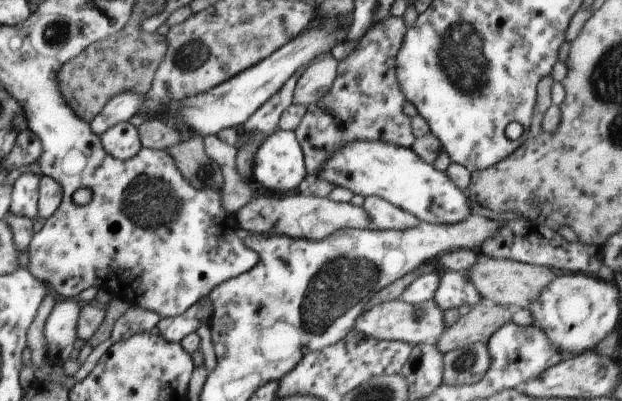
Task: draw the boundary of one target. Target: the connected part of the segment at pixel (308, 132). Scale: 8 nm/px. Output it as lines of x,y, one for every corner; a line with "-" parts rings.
390,16
374,24
363,34
358,48
344,60
339,60
337,77
328,94
307,106
307,113
295,133
304,152
308,175
322,172
322,164
334,150
352,140
382,140
402,148
411,148
414,144
411,118
402,109
406,98
396,76
396,56
406,31
402,17

